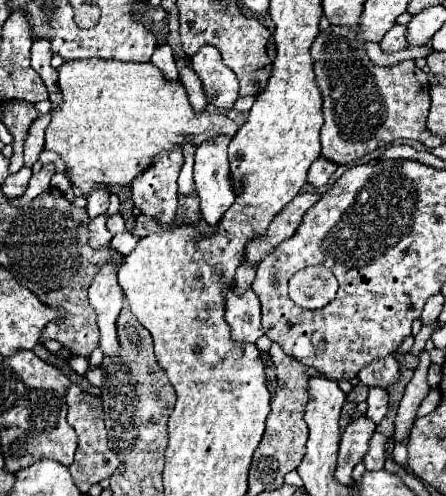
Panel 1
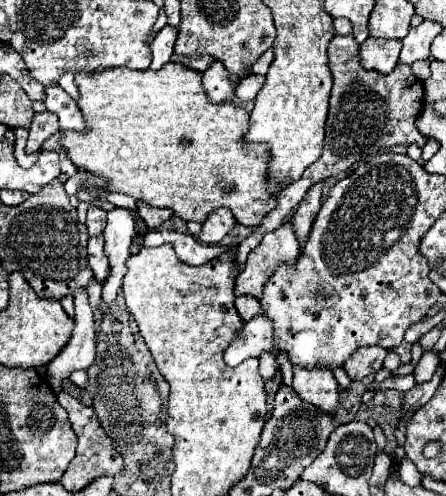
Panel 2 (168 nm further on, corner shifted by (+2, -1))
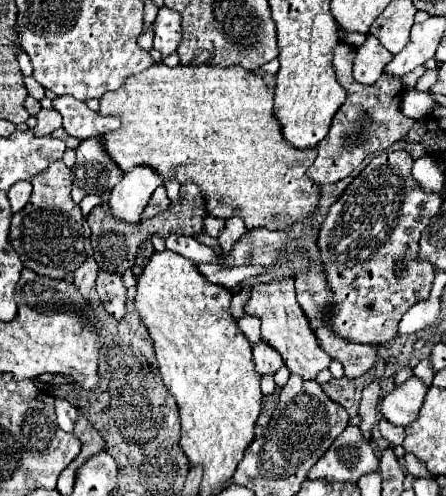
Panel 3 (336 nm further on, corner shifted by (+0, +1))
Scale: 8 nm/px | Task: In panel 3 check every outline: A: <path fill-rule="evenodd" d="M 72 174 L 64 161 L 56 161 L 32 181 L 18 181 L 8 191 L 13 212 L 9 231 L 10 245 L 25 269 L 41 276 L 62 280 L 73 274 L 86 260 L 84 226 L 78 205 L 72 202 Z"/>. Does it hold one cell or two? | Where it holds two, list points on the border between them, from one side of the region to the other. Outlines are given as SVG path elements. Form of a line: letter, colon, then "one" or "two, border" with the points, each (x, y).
A: two, border (32, 181), (32, 190), (28, 201), (23, 207), (13, 213)

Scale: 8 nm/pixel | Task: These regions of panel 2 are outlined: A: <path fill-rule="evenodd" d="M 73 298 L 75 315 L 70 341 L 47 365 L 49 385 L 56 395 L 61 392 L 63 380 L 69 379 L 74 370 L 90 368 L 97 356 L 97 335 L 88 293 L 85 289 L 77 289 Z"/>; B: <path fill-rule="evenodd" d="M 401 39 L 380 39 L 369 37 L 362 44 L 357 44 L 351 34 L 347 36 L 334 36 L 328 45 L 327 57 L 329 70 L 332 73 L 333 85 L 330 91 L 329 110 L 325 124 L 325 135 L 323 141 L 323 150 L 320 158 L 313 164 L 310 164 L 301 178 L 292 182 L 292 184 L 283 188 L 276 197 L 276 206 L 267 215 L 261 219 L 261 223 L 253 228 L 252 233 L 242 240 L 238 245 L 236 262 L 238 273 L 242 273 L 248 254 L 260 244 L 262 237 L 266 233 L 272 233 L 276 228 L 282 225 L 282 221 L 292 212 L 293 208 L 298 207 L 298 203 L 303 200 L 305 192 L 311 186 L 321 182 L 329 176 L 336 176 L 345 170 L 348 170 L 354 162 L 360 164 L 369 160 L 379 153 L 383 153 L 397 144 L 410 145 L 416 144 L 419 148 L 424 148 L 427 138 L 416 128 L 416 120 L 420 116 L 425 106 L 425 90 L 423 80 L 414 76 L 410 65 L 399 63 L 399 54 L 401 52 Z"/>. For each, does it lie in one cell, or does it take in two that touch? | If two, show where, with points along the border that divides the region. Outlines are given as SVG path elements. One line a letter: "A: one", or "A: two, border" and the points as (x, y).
A: one
B: two, border (359, 44), (359, 62), (365, 69), (375, 70), (384, 74), (388, 73), (399, 63)

